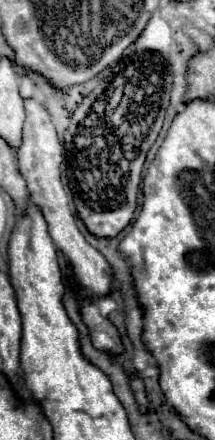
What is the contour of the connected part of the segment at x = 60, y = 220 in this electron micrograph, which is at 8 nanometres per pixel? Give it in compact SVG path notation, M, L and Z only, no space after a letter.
M26 99L24 105L26 105L26 121L24 121L24 137L22 137L24 143L18 151L18 161L20 161L20 175L24 177L30 191L30 199L40 207L48 223L50 237L54 239L56 247L70 259L74 267L74 275L78 277L82 287L88 289L94 297L110 295L114 289L114 271L110 263L104 259L104 255L98 249L94 249L90 243L86 243L82 231L76 225L76 215L68 205L64 187L60 183L60 165L64 159L64 149L58 141L50 115L40 103L36 103L36 99Z

